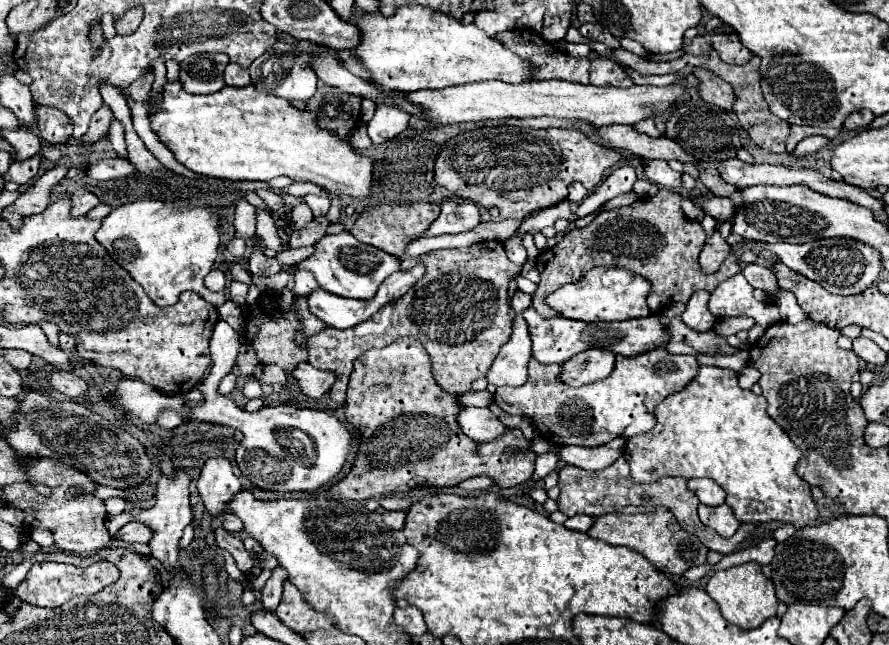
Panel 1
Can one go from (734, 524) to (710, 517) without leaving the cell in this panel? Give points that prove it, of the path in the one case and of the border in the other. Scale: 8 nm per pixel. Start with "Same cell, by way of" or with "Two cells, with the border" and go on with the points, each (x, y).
Same cell, by way of (723, 518)

